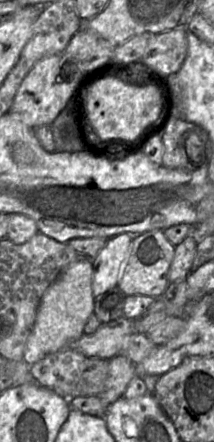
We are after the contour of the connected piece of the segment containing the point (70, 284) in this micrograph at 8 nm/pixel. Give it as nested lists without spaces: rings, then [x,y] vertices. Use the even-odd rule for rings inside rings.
[[[83,259],[67,267],[45,291],[24,349],[23,360],[29,366],[51,353],[68,348],[83,335],[84,326],[94,311],[92,280],[92,260]]]

